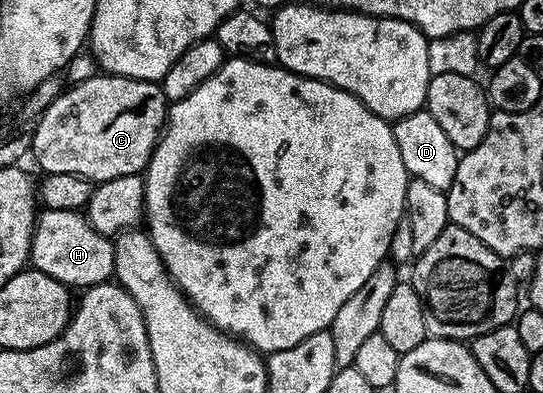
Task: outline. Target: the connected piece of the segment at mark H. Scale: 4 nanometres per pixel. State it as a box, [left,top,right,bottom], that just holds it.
[29,209,114,288]

